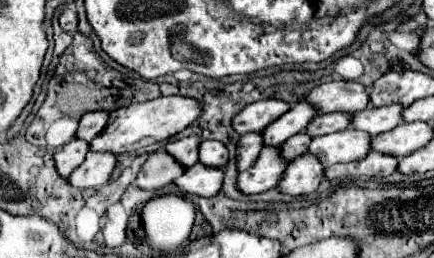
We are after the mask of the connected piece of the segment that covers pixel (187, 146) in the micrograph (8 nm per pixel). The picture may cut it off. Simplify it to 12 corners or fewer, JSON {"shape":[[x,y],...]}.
{"shape":[[197,137],[169,141],[165,151],[183,167],[197,161]]}

